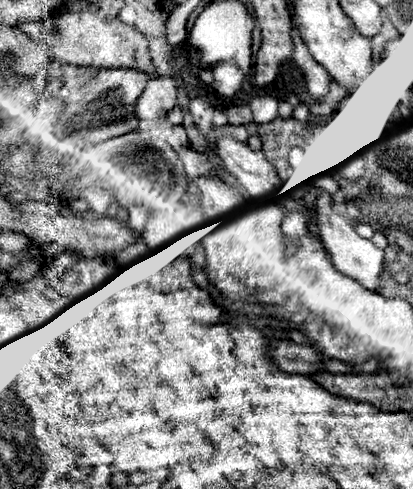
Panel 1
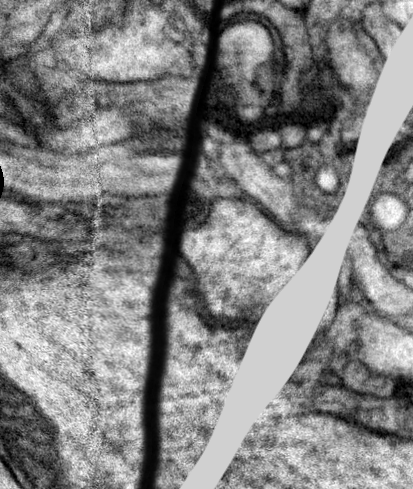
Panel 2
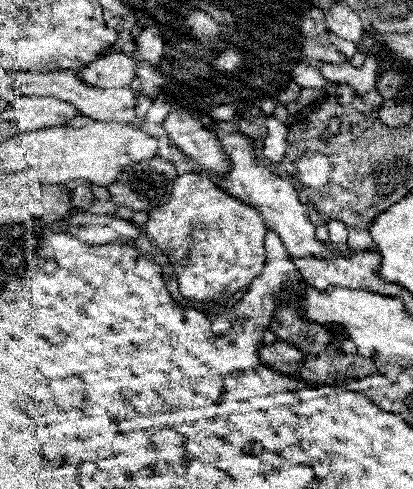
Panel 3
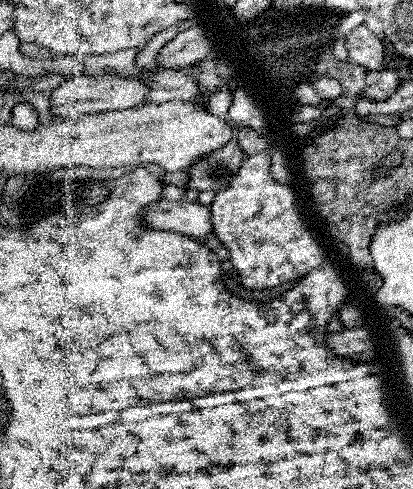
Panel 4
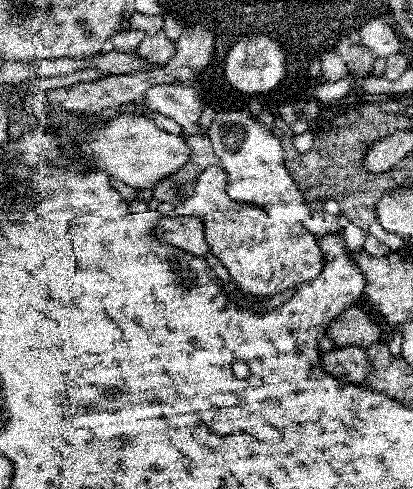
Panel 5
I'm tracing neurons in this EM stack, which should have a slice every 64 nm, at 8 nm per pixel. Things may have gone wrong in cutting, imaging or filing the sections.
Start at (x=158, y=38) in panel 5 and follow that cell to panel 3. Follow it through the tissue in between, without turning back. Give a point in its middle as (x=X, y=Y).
(x=111, y=71)

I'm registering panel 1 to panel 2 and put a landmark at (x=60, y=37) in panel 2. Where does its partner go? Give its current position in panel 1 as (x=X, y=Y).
(x=14, y=22)

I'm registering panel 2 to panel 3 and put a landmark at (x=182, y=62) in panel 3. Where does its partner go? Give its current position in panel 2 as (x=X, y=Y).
(x=224, y=78)

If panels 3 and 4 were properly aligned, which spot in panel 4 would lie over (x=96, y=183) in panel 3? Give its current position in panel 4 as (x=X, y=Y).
(x=159, y=165)

